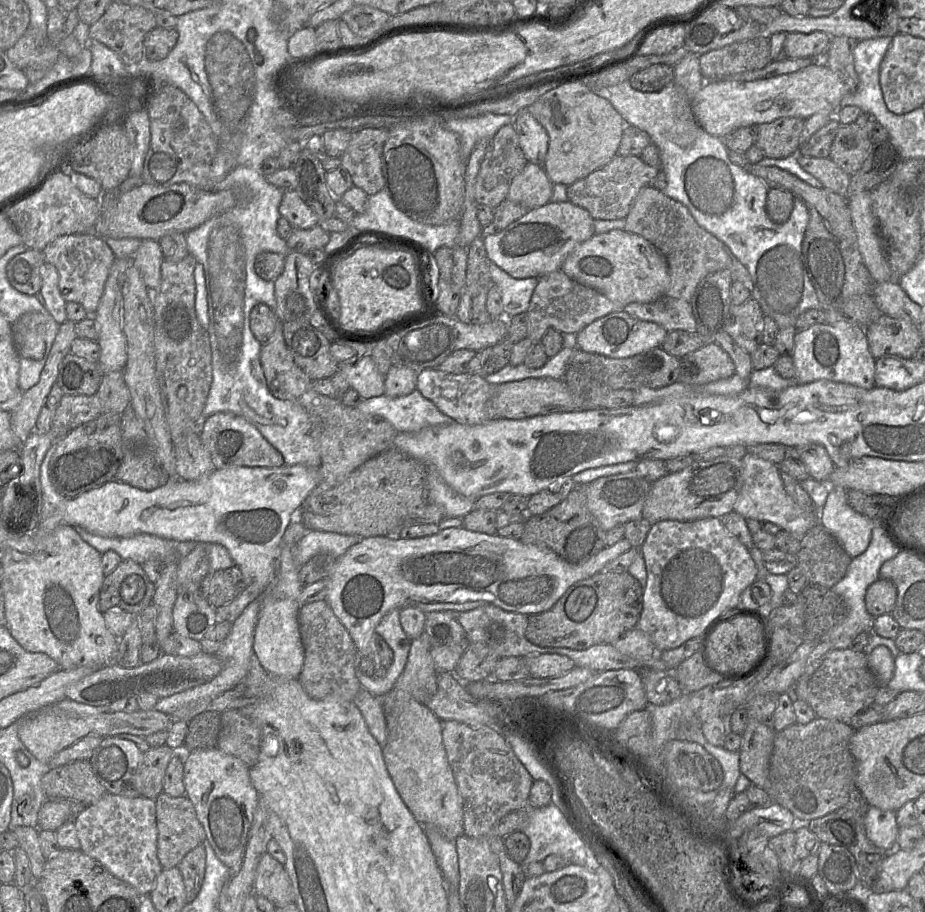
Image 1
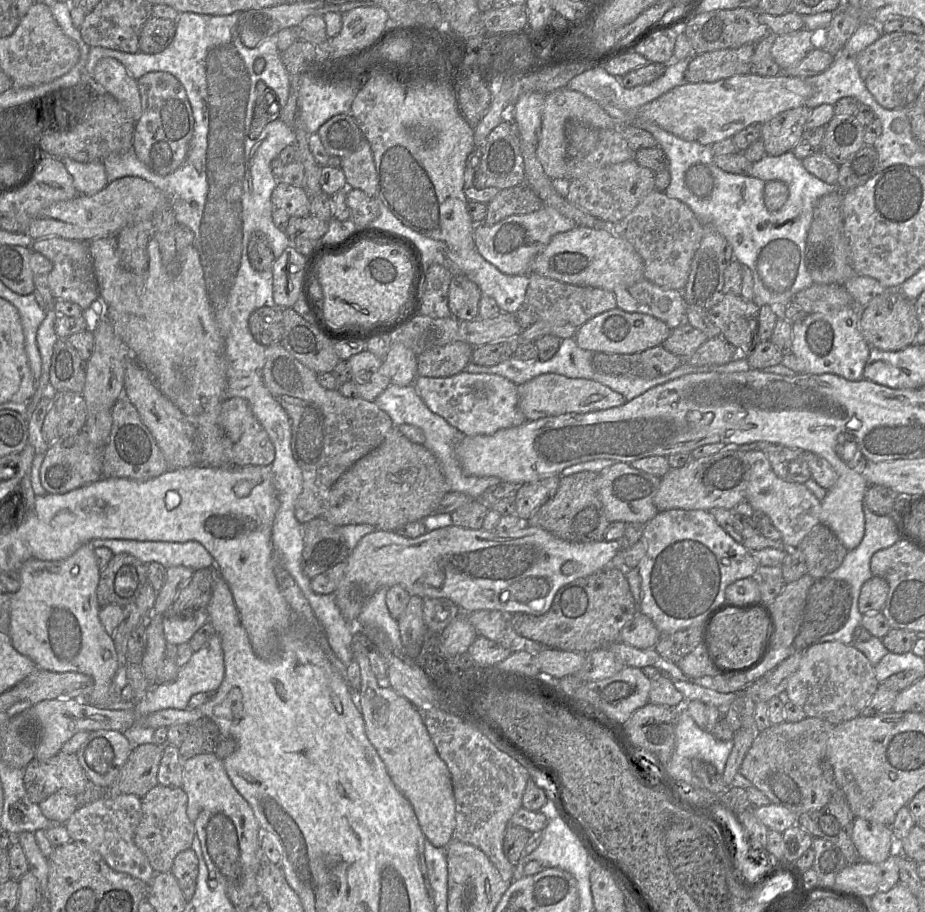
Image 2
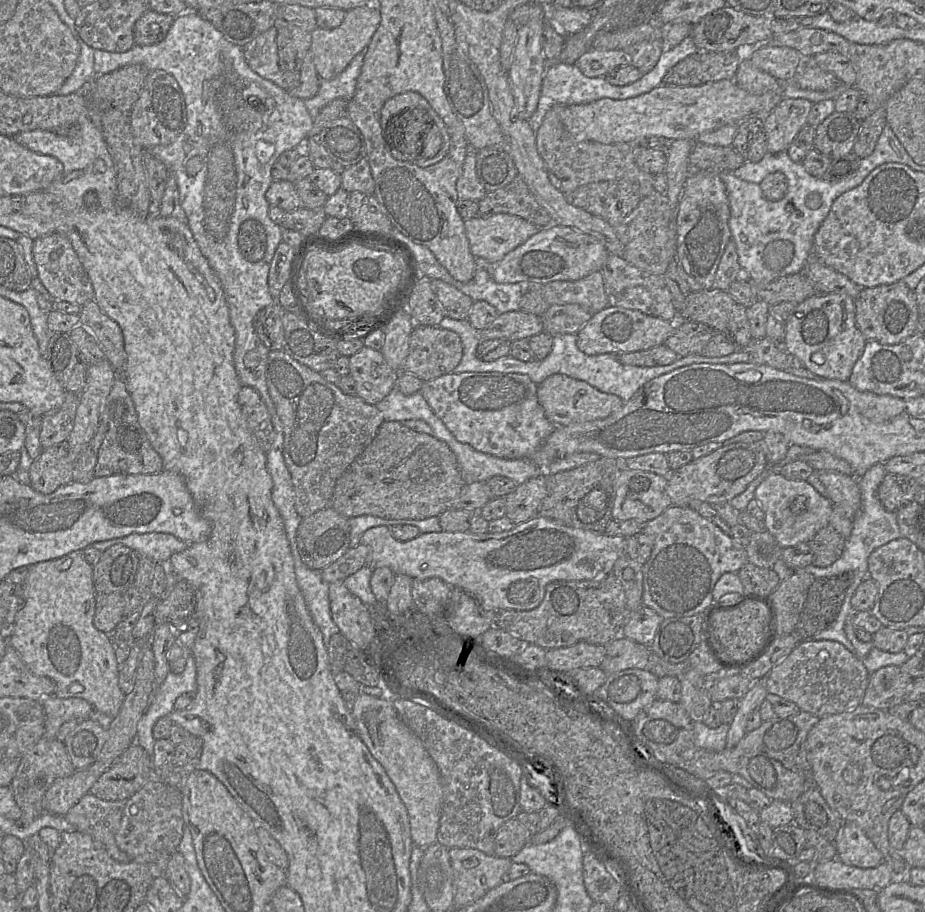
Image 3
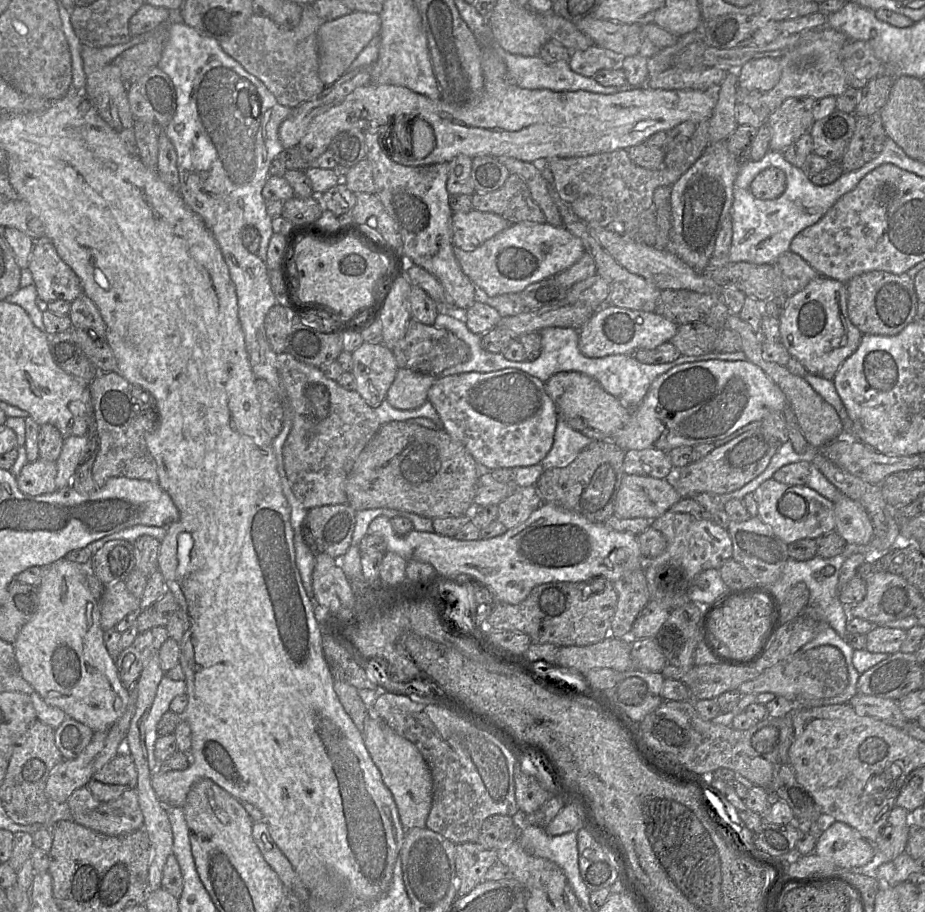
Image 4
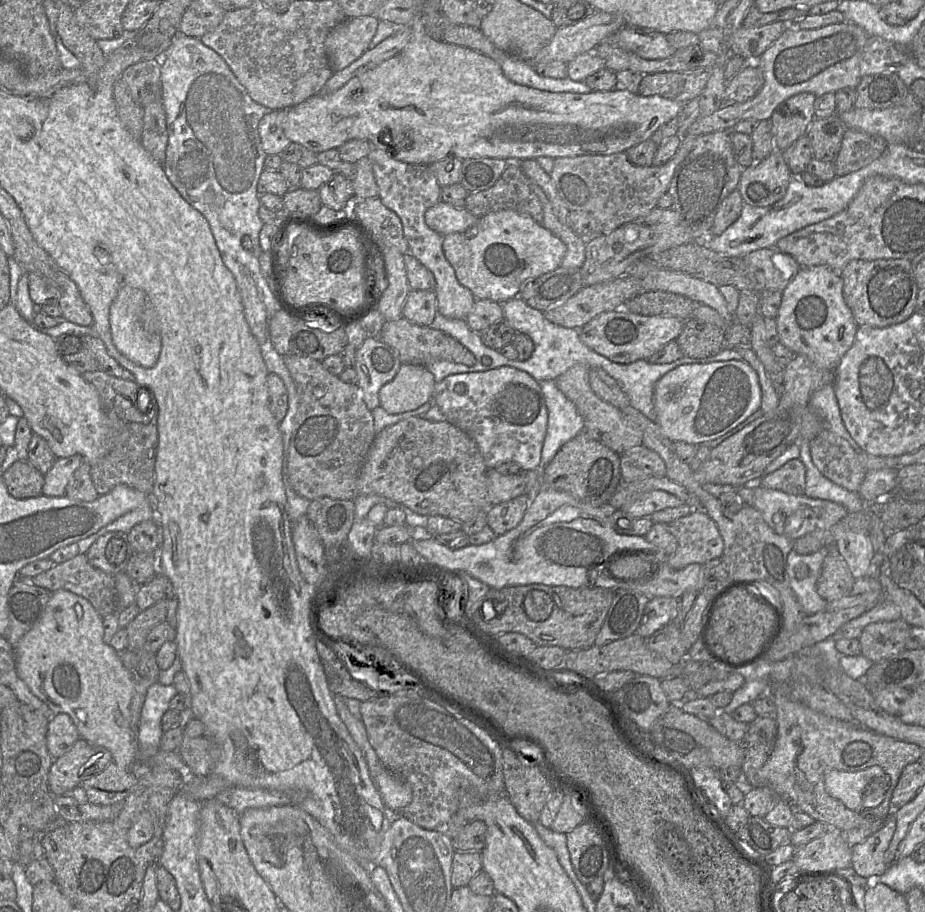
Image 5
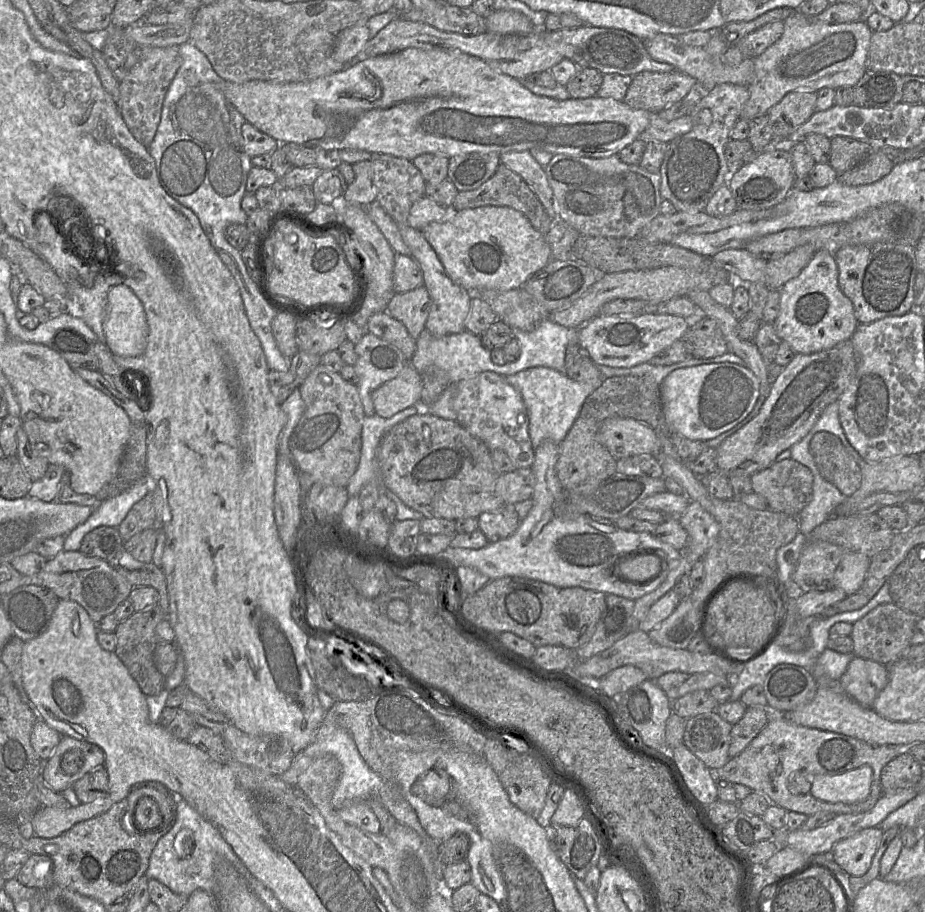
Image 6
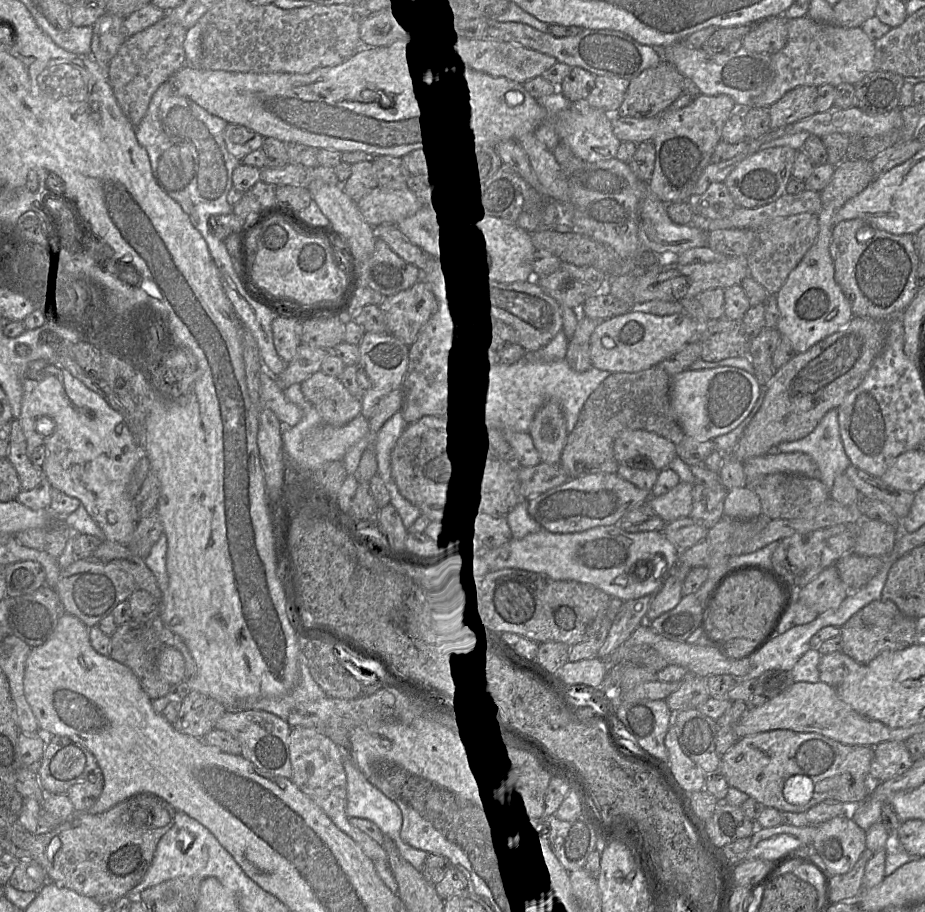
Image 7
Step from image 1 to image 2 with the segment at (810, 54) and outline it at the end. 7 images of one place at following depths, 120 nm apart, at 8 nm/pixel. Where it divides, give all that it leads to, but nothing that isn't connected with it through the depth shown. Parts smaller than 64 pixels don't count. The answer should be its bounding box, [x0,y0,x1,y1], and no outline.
[771,27,813,70]

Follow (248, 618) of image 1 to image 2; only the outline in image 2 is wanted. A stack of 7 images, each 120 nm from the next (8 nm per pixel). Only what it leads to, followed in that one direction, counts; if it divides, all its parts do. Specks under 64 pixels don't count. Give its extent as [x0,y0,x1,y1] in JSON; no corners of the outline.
[134,634,225,716]

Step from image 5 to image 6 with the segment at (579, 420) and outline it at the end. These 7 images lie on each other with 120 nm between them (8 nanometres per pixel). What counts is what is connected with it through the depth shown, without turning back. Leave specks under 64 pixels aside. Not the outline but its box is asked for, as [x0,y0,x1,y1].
[505,366,604,450]

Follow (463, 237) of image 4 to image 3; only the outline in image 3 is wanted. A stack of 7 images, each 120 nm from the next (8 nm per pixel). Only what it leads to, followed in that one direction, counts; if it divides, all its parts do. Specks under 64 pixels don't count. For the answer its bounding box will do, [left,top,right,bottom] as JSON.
[464,213,541,263]

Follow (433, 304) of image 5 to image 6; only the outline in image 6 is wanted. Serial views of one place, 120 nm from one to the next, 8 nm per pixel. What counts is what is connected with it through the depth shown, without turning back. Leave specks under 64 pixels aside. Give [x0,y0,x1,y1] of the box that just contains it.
[386,285,431,339]

